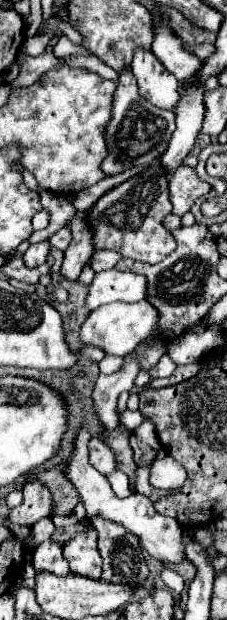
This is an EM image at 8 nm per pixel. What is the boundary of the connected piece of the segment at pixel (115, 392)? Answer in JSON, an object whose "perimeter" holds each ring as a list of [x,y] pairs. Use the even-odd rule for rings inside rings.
{"perimeter":[[[134,355],[124,357],[124,367],[118,373],[112,375],[100,375],[94,391],[92,391],[92,401],[96,409],[96,419],[104,427],[106,435],[118,427],[118,415],[116,415],[116,401],[122,391],[128,391],[134,387],[134,379],[140,371],[138,363],[134,361]]]}

